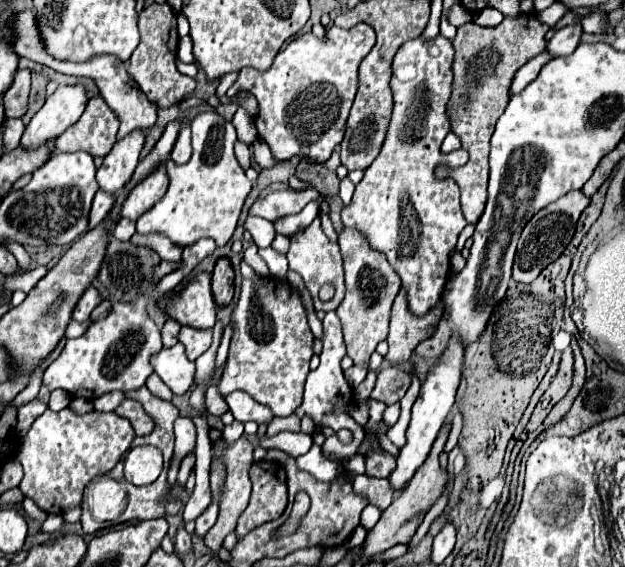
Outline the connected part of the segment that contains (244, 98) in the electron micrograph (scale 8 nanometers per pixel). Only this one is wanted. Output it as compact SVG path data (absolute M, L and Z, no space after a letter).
M239 91L235 97L228 98L226 95L220 98L220 102L223 104L228 103L237 103L239 107L243 107L249 115L257 115L257 111L259 111L259 103L257 103L257 99L255 99L255 95L251 95L249 91Z

